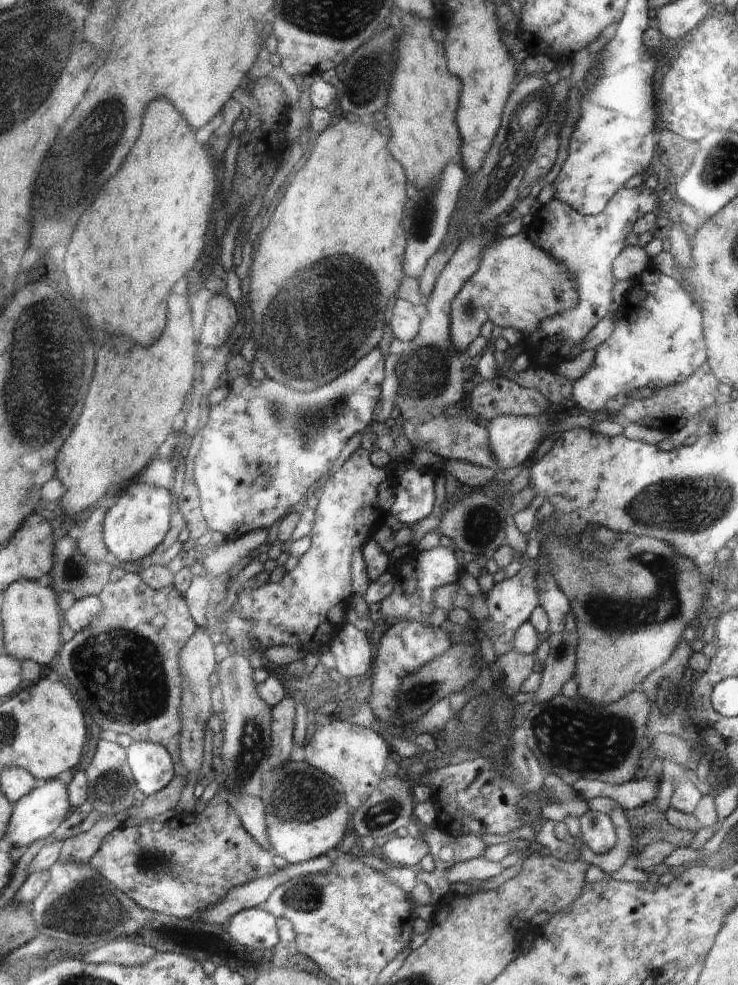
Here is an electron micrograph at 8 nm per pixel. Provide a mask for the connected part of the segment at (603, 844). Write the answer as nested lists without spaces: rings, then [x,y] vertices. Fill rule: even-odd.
[[[588,809],[579,819],[581,838],[588,853],[599,857],[614,848],[617,834],[606,813]]]

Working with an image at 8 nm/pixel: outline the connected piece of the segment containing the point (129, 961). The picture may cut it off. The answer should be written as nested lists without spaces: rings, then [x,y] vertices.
[[[114,940],[98,946],[84,956],[86,962],[114,962],[122,966],[140,966],[152,960],[158,951],[150,946],[140,946],[128,940]]]

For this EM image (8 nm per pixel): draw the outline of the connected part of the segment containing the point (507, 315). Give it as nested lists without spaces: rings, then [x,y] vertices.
[[[523,230],[511,237],[498,237],[498,240],[489,244],[483,252],[482,262],[474,276],[462,285],[459,293],[452,301],[449,312],[449,335],[460,354],[465,353],[464,351],[468,348],[468,345],[480,336],[480,328],[487,320],[491,320],[494,325],[503,328],[516,328],[527,339],[539,328],[541,322],[552,318],[554,315],[561,315],[572,310],[579,303],[579,299],[575,278],[567,269],[567,266],[560,261],[556,261],[554,257],[544,252],[537,244],[534,244]]]

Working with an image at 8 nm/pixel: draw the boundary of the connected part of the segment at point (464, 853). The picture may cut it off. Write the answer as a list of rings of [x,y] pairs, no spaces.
[[[420,825],[420,827],[422,840],[429,846],[429,852],[434,859],[435,869],[430,876],[438,880],[444,880],[450,867],[455,864],[482,856],[490,845],[490,838],[482,842],[480,838],[470,835],[448,836],[446,831],[436,826]]]

